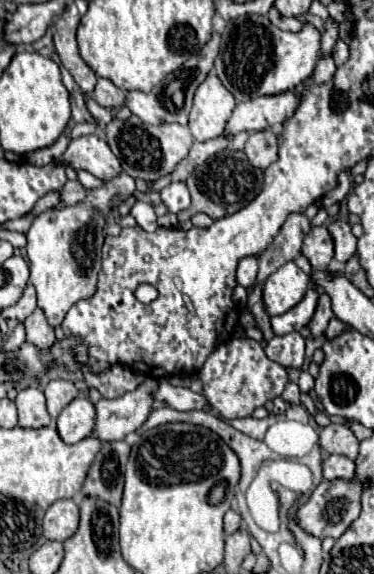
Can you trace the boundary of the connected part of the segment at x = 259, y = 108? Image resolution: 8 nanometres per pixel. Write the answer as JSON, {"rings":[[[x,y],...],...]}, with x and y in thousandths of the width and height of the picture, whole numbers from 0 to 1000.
{"rings":[[[783,155],[639,179],[623,193],[623,204],[607,214],[602,232],[612,235],[628,235],[639,228],[676,232],[676,228],[703,228],[757,218],[757,211],[789,197],[799,179],[805,179],[805,166],[799,159]]]}

